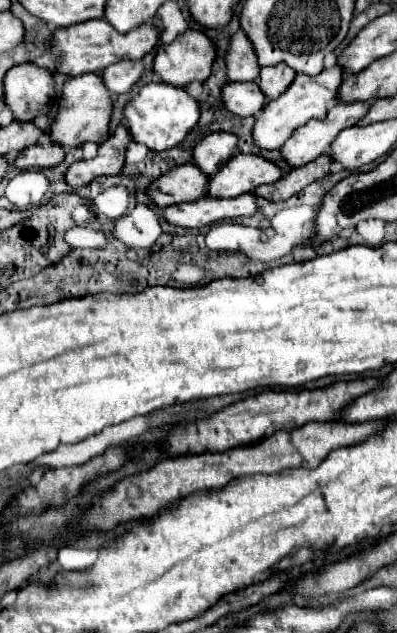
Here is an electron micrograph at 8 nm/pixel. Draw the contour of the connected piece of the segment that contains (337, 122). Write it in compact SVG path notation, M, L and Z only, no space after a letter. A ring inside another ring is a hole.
M365 102L335 104L323 120L309 120L309 124L295 128L289 140L281 146L281 160L291 168L299 168L319 158L343 128L355 126L367 114L367 108L369 104Z

